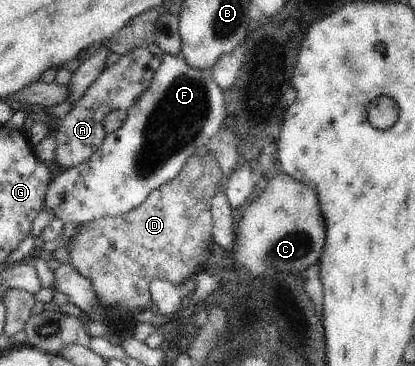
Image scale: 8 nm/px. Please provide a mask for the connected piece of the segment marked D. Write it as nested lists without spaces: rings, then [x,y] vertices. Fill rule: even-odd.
[[[212,153],[190,155],[172,180],[153,190],[137,207],[115,217],[104,217],[76,226],[75,237],[67,244],[69,263],[78,274],[90,279],[92,290],[106,306],[124,306],[131,311],[146,312],[147,317],[153,305],[151,286],[165,281],[177,285],[203,270],[215,243],[211,208],[220,180],[220,165]]]

